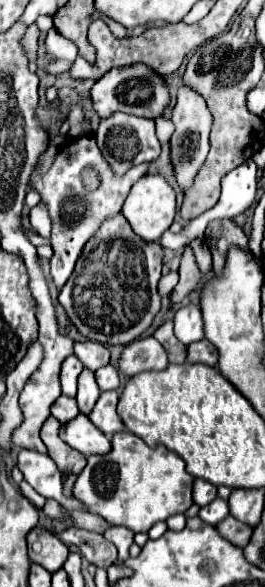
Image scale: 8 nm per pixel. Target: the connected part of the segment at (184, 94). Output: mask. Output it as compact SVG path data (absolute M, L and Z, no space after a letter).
M180 86L178 100L172 110L172 122L174 122L176 130L170 138L170 160L172 160L172 168L174 168L174 178L180 186L180 190L186 192L194 184L194 178L208 156L208 134L210 134L212 120L210 120L210 112L208 112L202 96L198 96L198 92L194 92L188 86Z

